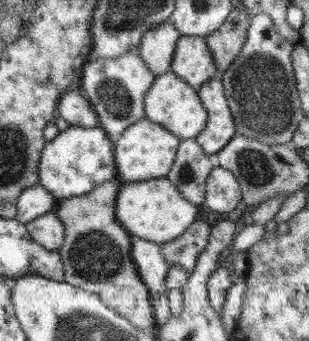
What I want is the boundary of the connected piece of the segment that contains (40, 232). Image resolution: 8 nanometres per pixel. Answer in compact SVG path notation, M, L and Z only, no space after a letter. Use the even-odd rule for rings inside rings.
M54 211L28 221L25 227L32 240L45 249L57 251L62 246L65 235L64 225Z

